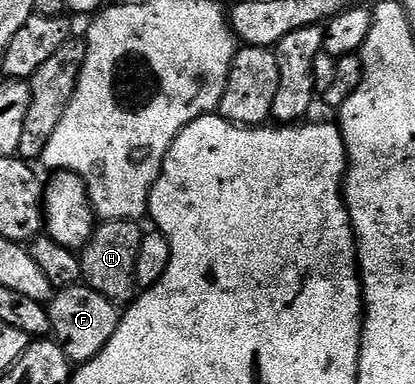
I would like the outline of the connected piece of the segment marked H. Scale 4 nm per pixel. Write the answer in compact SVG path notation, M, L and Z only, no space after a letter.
M106 220L97 223L87 244L78 252L83 283L117 306L131 304L138 295L138 246L142 246L145 234L145 229L140 226L135 220Z

